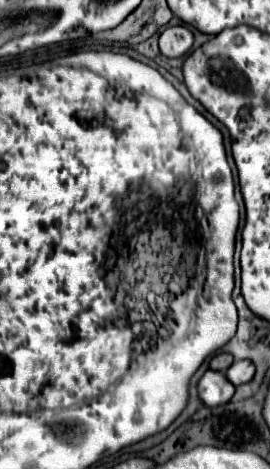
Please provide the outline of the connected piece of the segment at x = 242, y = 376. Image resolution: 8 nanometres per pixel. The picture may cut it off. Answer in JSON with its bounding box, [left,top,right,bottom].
[226,360,254,386]

